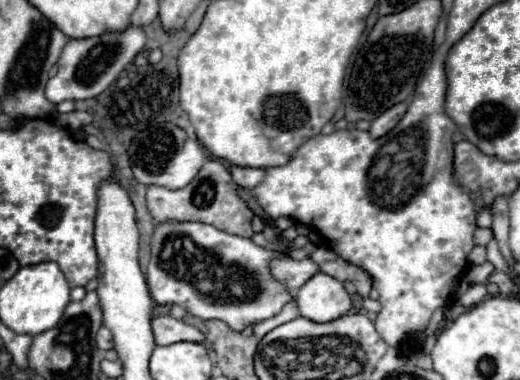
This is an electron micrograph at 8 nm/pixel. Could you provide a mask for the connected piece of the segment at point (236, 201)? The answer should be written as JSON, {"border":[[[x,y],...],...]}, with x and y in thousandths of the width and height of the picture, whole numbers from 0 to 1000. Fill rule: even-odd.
{"border":[[[400,421],[381,463],[346,500],[323,500],[312,489],[285,489],[281,542],[300,589],[335,579],[335,584],[392,584],[427,611],[454,616],[465,626],[485,626],[485,553],[458,511],[458,484],[446,474],[438,442],[423,421]]]}

